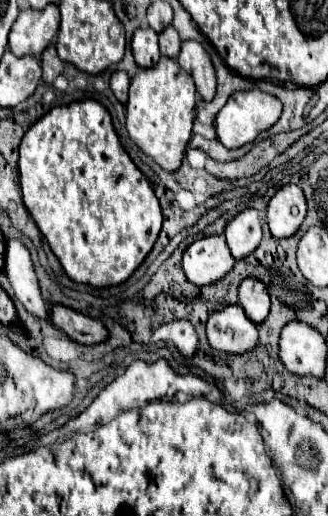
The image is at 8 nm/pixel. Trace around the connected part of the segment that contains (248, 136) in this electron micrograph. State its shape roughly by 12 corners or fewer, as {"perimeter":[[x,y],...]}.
{"perimeter":[[260,90],[234,92],[216,116],[230,150],[274,126],[282,102]]}

